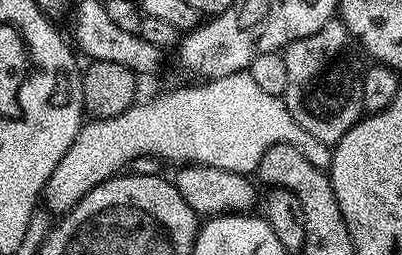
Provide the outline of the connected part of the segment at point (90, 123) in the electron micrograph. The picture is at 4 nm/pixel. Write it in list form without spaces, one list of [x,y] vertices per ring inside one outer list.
[[[249,71],[216,77],[202,83],[202,86],[190,85],[187,89],[174,89],[171,93],[162,93],[159,97],[154,97],[151,101],[144,102],[143,105],[141,105],[141,103],[135,103],[130,106],[128,111],[124,111],[115,117],[87,120],[82,128],[78,130],[72,147],[68,147],[68,151],[64,151],[64,159],[60,159],[60,163],[56,163],[56,171],[52,171],[52,175],[48,175],[48,183],[44,190],[44,205],[47,205],[45,208],[54,215],[55,213],[59,213],[58,215],[70,213],[76,207],[76,203],[80,199],[84,199],[84,195],[88,195],[88,191],[92,191],[92,187],[104,183],[109,177],[119,176],[119,174],[125,170],[122,168],[124,168],[130,160],[131,164],[131,162],[140,157],[153,157],[159,162],[175,161],[175,166],[178,167],[187,165],[207,165],[208,167],[223,168],[224,171],[250,175],[257,170],[260,159],[264,159],[264,151],[268,151],[268,147],[276,147],[277,145],[291,145],[292,147],[296,147],[306,156],[308,163],[312,163],[312,167],[329,170],[330,158],[332,156],[331,146],[320,143],[320,139],[312,139],[312,135],[308,135],[308,131],[304,131],[304,127],[300,127],[300,123],[296,123],[296,119],[292,119],[292,115],[288,111],[288,107],[283,98],[277,97],[276,95],[268,95],[268,91],[263,91],[260,86],[254,82]]]

